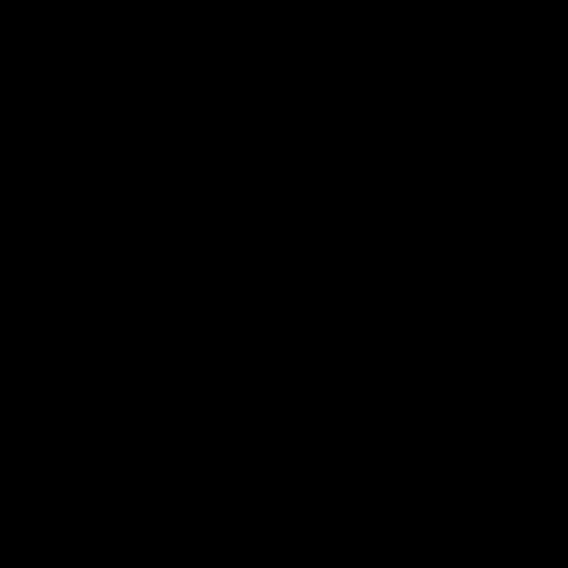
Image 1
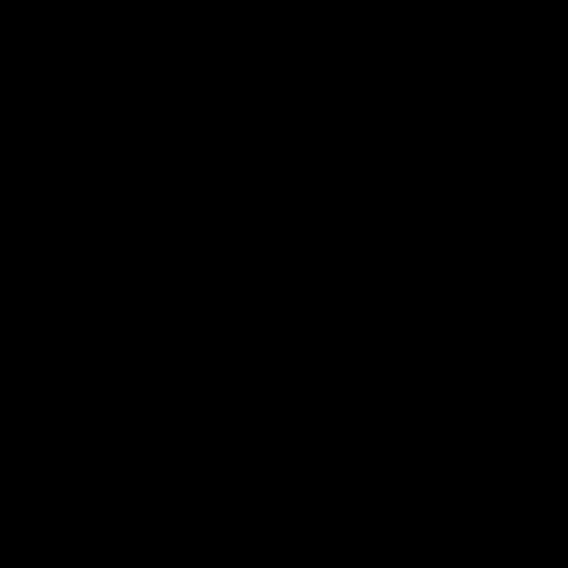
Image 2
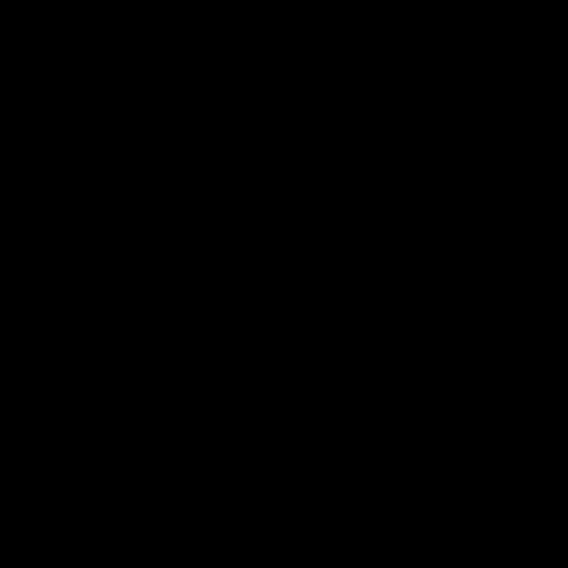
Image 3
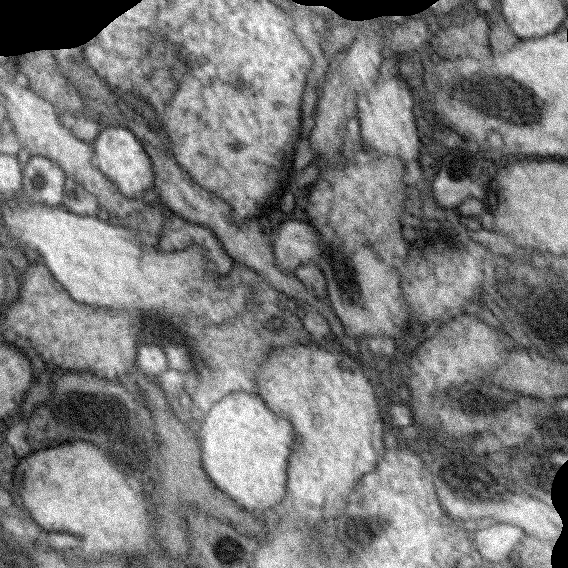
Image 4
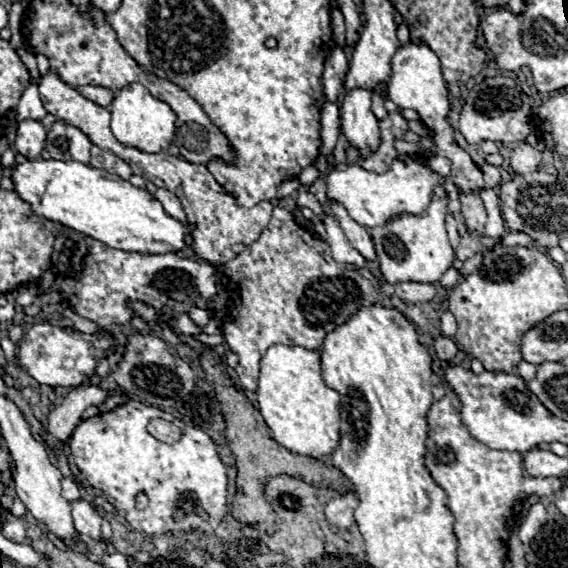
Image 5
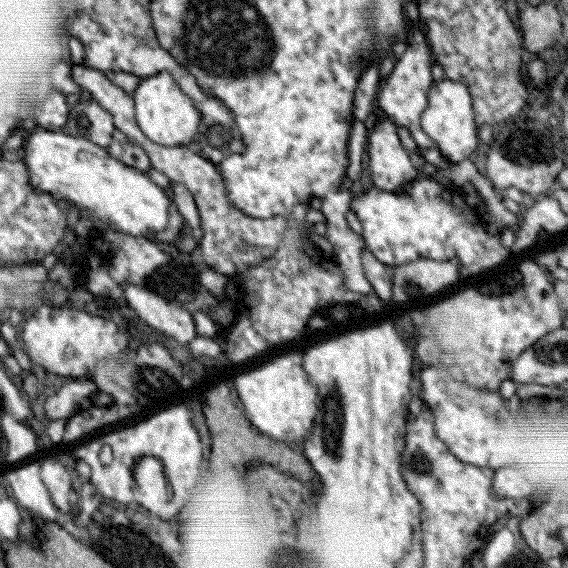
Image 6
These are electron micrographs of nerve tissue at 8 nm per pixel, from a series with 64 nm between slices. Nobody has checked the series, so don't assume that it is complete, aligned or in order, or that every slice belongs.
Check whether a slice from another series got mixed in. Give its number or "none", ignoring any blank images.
none

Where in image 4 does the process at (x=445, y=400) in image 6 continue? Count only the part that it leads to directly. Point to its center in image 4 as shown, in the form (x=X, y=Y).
(x=469, y=487)

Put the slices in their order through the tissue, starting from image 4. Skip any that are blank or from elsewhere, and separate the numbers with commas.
4, 5, 6

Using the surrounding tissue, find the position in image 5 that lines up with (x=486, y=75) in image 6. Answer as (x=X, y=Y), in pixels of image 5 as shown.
(x=451, y=40)

